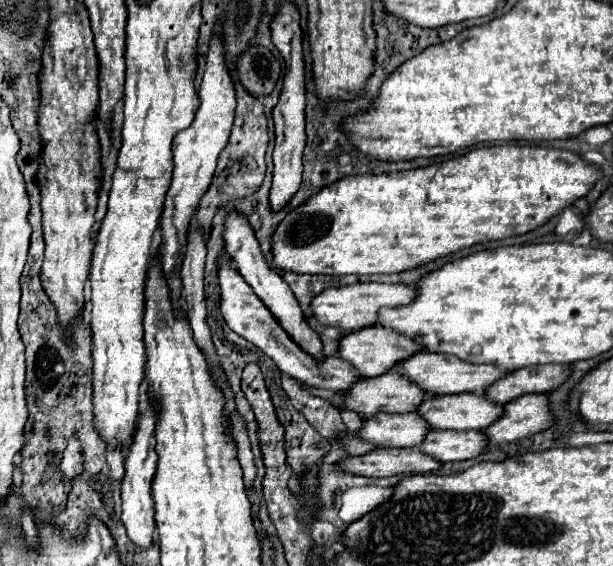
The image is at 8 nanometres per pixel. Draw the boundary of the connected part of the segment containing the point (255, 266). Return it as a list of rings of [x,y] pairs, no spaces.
[[[230,212],[230,214],[228,214],[224,240],[226,240],[226,250],[228,250],[228,254],[232,256],[236,270],[244,276],[246,284],[252,286],[252,290],[254,290],[256,296],[264,302],[264,306],[270,308],[272,316],[278,320],[278,324],[284,328],[284,332],[286,332],[304,352],[308,352],[312,358],[324,360],[322,340],[320,340],[318,334],[308,326],[308,322],[306,322],[306,318],[304,318],[304,314],[302,314],[302,310],[300,310],[300,306],[298,306],[298,300],[296,300],[296,296],[292,294],[290,286],[282,280],[282,276],[280,276],[278,272],[274,272],[274,270],[268,266],[268,262],[266,262],[266,258],[264,258],[264,254],[262,254],[262,250],[260,250],[260,244],[258,244],[256,236],[254,236],[254,230],[248,226],[248,220],[246,220],[242,214],[236,214],[236,212]]]

